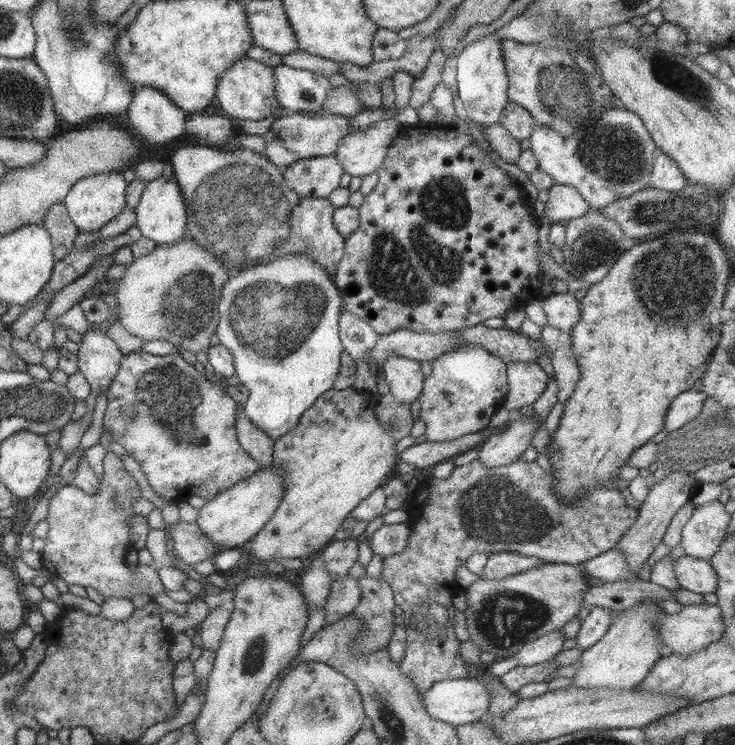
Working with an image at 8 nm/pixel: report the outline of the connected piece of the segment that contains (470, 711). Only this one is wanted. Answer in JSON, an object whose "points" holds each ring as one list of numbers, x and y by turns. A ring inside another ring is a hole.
{"points":[[476,676,446,679,423,693,426,712,447,724,462,725,486,718,491,692]]}

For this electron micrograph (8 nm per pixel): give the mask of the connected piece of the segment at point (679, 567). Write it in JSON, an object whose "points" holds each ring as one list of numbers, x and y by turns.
{"points":[[685,554,675,560,674,570,681,588,700,595,716,593,718,576,709,560]]}

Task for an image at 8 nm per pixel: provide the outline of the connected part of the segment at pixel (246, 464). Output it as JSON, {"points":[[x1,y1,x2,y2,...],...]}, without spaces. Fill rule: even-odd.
{"points":[[136,351,123,355,121,360,119,371,114,376,110,388,107,390,108,401,107,401,107,411,103,417,103,430,105,430,107,437,111,437,114,442,118,442,125,448,125,452,133,456,135,460,140,464,150,486,165,499,176,499,180,502,185,502,190,498,190,496,201,496,208,500,214,498,217,492,222,492,228,488,232,488,234,484,238,481,244,480,249,476,252,476,259,468,261,464,253,459,239,443,237,439,236,432,236,419,237,412,242,409,242,405,232,399,230,395,226,392,224,387,214,385,208,380,206,374,200,373,200,371,194,369,194,365,189,364,182,355,177,353,172,353,164,356,150,354,145,351],[130,407,133,410,133,416,125,418,123,412]]}

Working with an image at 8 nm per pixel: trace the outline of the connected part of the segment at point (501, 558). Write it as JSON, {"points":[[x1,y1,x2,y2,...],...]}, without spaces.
{"points":[[518,552,489,553,486,566,482,569,479,579,486,581,502,580,518,572,539,567,546,562,541,562,538,556,524,556]]}

